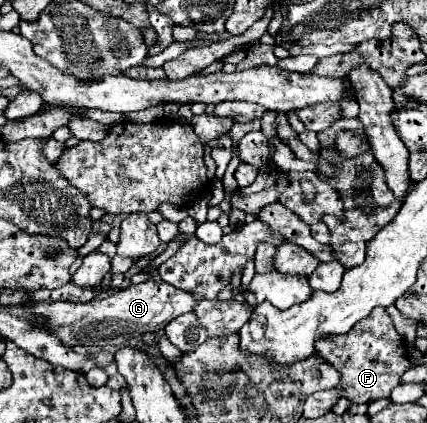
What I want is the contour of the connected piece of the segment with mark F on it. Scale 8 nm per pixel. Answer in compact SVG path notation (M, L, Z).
M383 307L379 309L373 309L363 321L359 321L349 333L345 335L339 335L339 337L333 337L331 341L331 351L329 353L329 337L323 337L315 343L315 349L317 349L317 355L321 355L323 359L327 359L331 365L335 365L341 373L343 373L343 379L339 383L341 387L341 397L347 397L351 399L353 403L371 403L375 399L381 399L381 397L389 397L391 391L399 385L399 377L407 371L407 345L405 341L401 339L401 335L395 331L389 315L385 313Z

